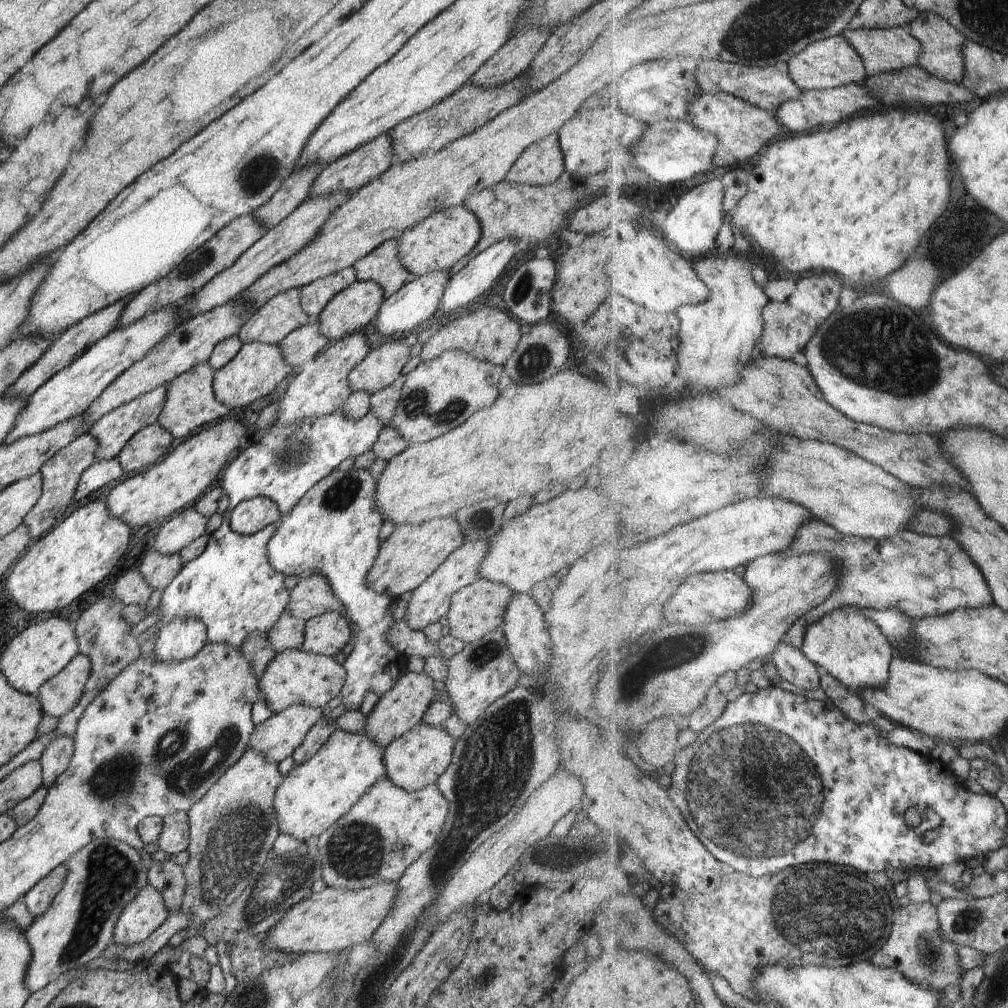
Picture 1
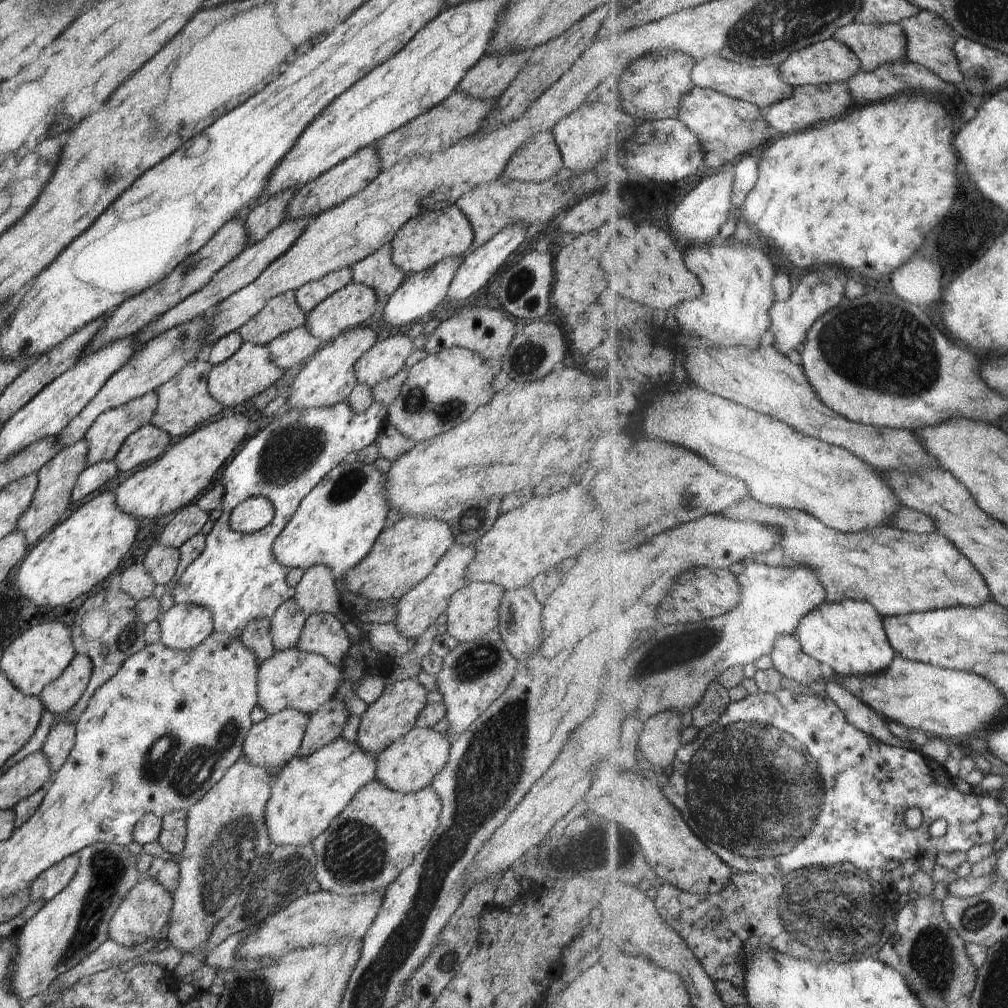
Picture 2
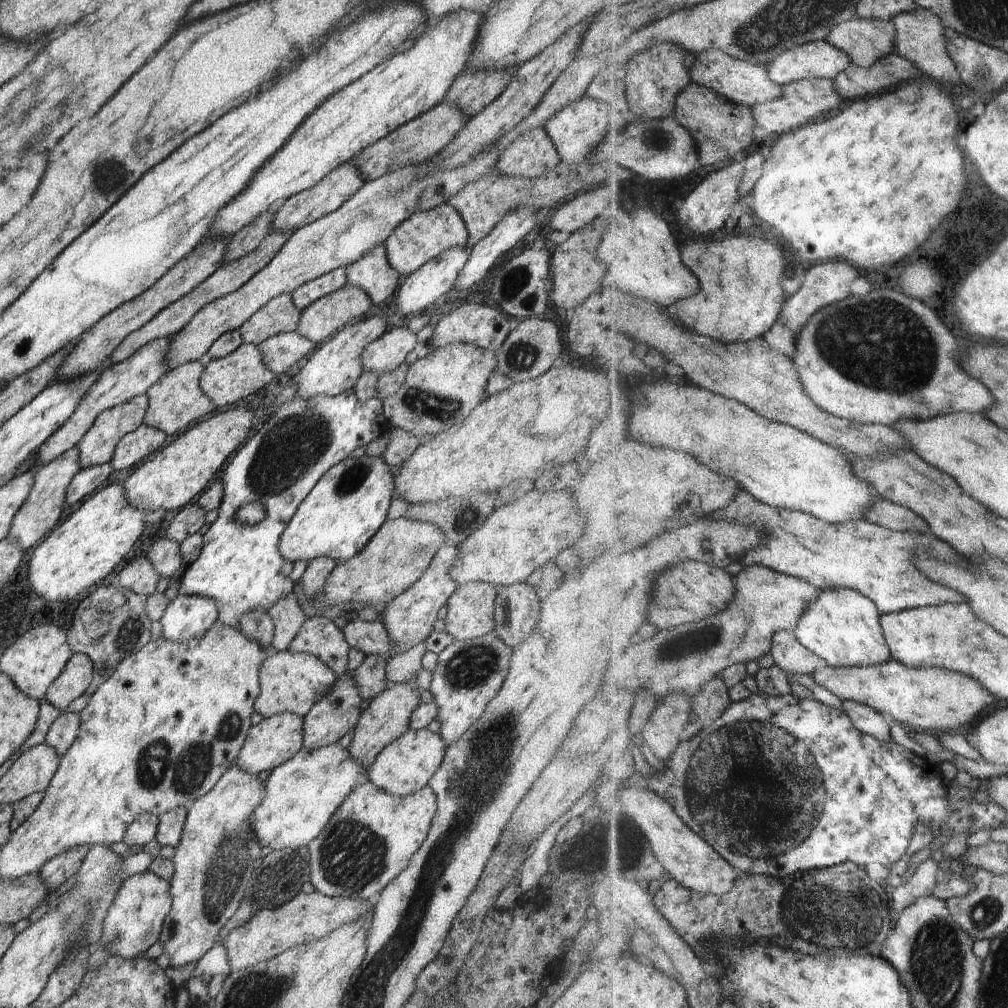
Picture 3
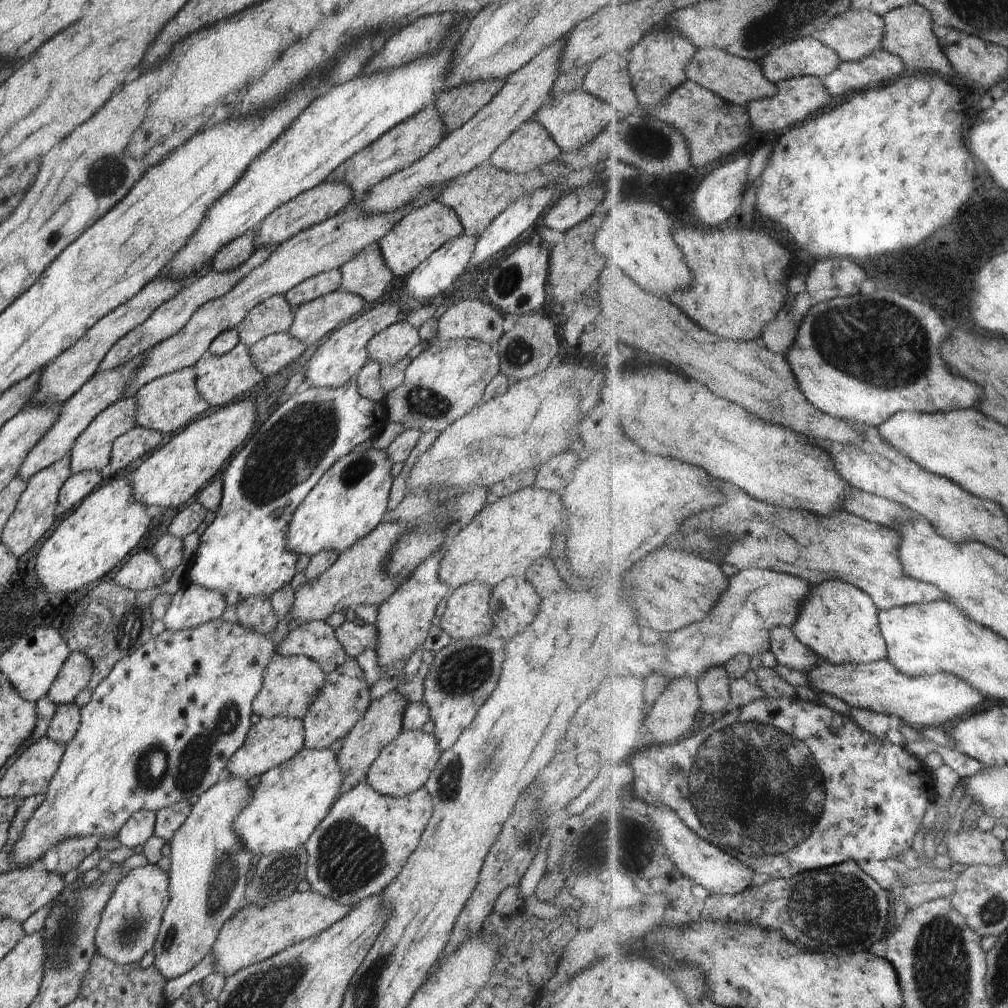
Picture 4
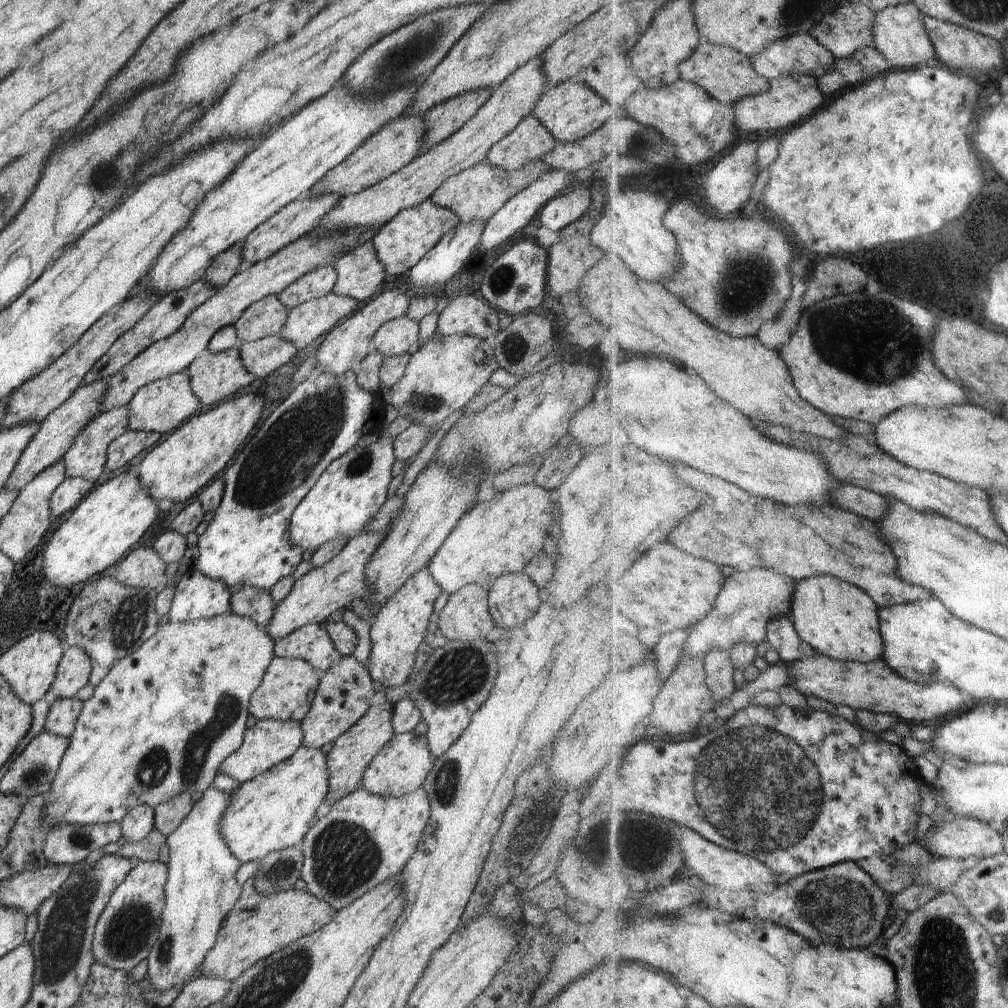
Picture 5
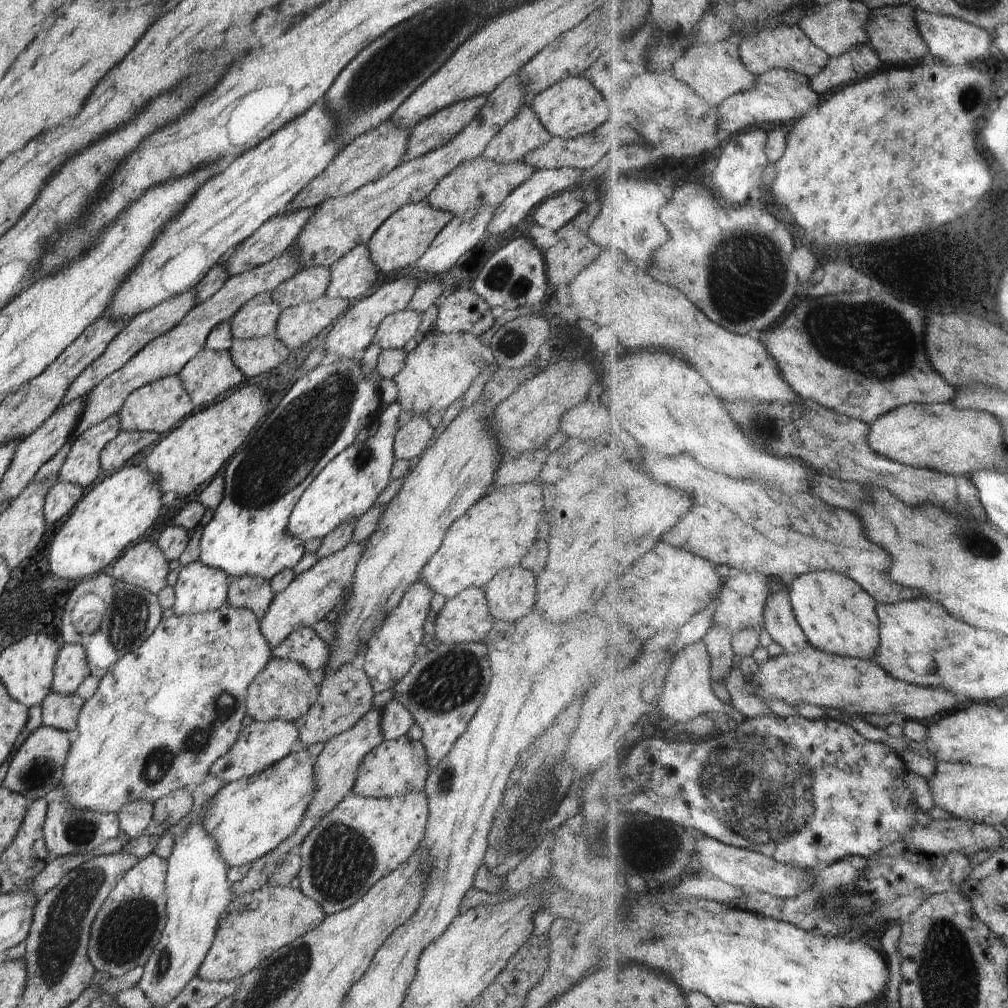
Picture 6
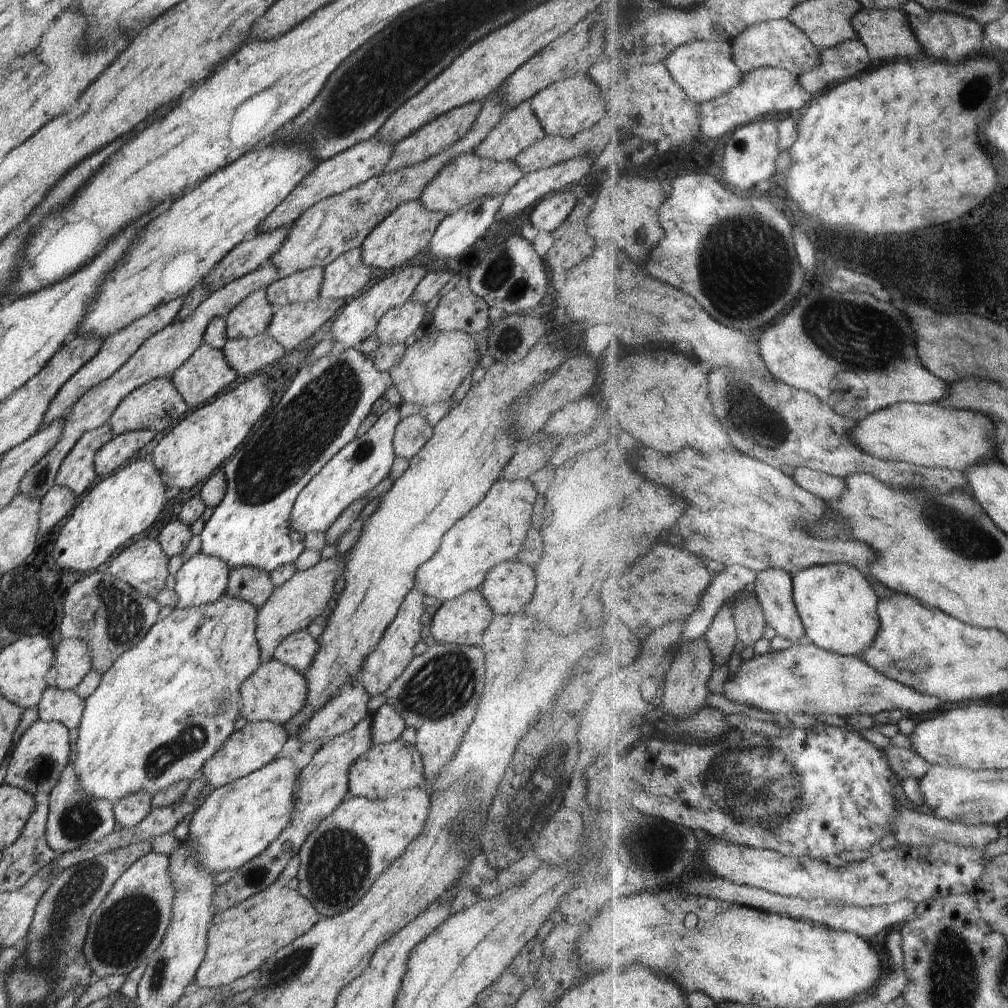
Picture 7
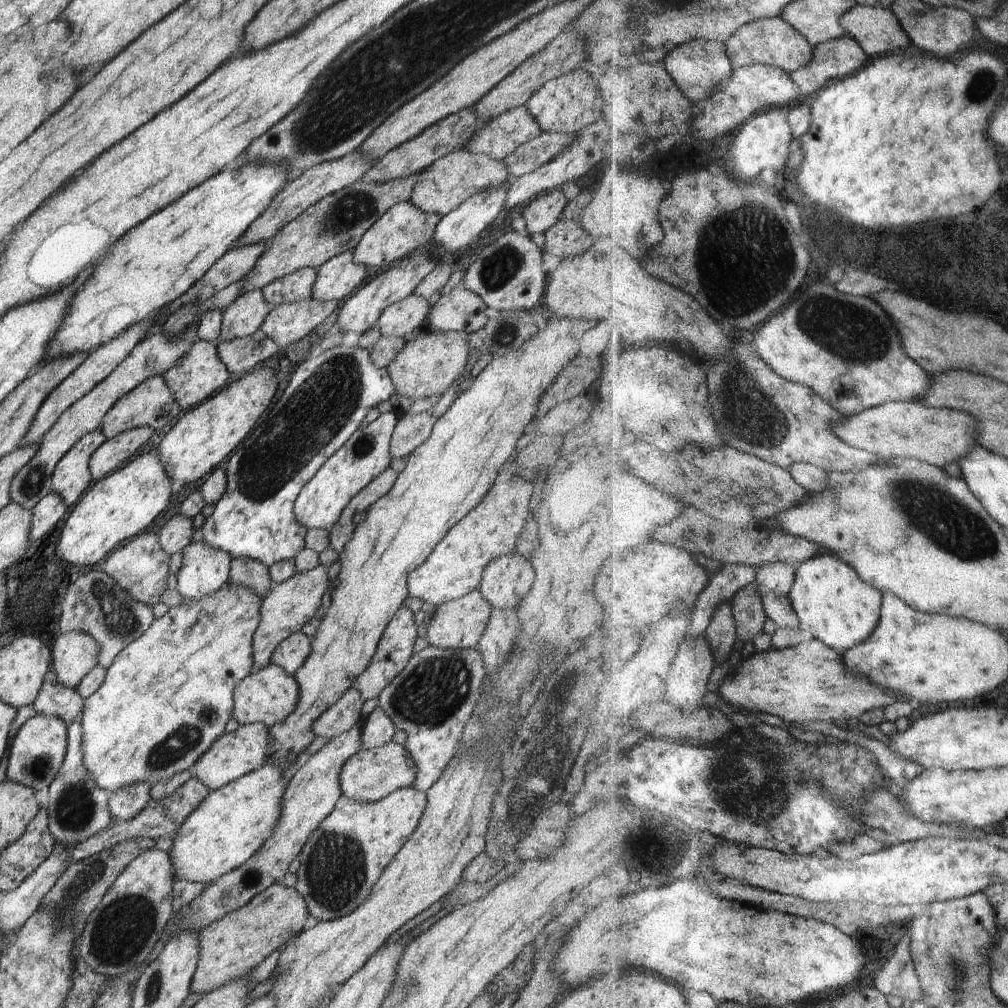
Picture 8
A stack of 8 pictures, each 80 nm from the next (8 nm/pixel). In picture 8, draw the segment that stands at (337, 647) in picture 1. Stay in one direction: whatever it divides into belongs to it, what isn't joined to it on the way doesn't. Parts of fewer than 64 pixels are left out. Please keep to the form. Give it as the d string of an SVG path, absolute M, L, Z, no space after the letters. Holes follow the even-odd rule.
M301 630L291 634L274 649L271 664L279 666L289 675L300 668L311 651L311 638Z

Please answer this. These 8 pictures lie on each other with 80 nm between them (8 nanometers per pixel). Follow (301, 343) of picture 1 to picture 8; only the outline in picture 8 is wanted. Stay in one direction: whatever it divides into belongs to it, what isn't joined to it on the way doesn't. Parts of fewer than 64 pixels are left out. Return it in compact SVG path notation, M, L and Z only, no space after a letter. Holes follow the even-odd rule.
M260 329L254 334L216 344L218 358L230 374L250 372L279 350L279 346Z

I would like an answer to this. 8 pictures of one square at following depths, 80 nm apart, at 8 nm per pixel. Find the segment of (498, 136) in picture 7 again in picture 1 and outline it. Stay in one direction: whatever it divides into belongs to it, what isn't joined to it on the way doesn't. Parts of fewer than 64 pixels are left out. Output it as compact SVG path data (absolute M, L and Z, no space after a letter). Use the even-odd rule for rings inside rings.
M554 132L530 144L516 164L510 168L506 180L516 184L546 186L554 184L566 172L560 132Z

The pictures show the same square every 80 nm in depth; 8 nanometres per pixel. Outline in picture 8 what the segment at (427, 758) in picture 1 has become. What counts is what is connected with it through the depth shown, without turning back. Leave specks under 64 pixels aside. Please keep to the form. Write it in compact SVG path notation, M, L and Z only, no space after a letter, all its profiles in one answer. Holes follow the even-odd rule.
M396 742L371 749L360 749L343 765L339 772L341 794L359 803L373 803L382 800L399 788L412 786L416 776L415 762L412 755Z

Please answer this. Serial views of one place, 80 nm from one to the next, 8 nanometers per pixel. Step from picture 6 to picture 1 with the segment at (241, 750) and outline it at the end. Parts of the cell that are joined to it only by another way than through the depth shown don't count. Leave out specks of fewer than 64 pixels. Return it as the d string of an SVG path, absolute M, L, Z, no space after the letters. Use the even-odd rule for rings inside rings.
M296 704L274 713L269 720L255 726L248 749L262 752L266 760L278 764L294 755L310 728L324 718L324 712L325 709Z

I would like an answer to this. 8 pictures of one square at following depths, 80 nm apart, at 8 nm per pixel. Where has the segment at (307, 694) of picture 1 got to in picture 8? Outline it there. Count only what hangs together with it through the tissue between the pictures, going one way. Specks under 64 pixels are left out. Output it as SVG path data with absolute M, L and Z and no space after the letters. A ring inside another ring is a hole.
M270 664L243 678L234 688L232 696L234 704L231 708L231 716L240 727L262 723L270 728L273 724L282 722L287 716L290 716L290 713L296 708L299 690L293 675L289 675L279 666Z

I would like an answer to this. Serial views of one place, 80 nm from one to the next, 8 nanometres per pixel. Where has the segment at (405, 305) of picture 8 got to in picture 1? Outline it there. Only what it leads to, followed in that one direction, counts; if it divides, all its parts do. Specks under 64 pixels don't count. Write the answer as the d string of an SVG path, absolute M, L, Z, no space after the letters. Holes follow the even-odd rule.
M386 342L369 354L348 376L348 386L352 392L366 392L372 396L394 384L401 376L402 369L411 360L410 350L404 342Z

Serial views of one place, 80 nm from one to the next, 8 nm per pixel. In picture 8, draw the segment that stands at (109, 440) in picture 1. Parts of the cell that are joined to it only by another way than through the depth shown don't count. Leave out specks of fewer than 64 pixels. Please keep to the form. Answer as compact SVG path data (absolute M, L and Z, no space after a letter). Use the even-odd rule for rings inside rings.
M96 429L85 434L58 461L50 477L51 492L54 492L68 507L76 504L92 482L88 459L107 438Z

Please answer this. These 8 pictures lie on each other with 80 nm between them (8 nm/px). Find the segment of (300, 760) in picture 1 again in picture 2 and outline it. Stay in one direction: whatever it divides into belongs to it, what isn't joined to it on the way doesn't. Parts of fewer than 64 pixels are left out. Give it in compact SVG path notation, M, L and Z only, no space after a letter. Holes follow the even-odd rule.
M334 697L310 715L296 757L308 758L343 734L344 725L347 724L350 715L348 710L344 710L344 707L345 702L340 702Z

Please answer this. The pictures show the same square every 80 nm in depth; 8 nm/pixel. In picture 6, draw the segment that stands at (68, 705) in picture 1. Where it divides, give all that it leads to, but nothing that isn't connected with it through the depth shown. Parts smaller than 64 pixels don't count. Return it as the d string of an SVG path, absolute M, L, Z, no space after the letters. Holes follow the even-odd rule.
M61 643L54 666L53 692L72 695L91 675L87 655L78 643Z

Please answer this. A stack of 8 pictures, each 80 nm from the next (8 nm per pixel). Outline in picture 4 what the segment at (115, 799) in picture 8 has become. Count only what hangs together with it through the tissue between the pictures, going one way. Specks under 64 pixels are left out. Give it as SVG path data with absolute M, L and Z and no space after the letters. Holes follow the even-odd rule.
M148 809L136 811L117 832L116 840L119 845L136 848L140 844L143 845L155 833L155 826L154 811Z

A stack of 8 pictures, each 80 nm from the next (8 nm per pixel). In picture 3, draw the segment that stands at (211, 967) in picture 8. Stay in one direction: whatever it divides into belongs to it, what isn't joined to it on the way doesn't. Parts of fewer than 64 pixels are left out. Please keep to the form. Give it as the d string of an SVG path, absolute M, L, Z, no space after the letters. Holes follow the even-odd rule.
M317 891L300 893L287 904L278 904L278 908L260 910L254 920L230 932L221 944L226 948L226 958L230 960L232 971L243 970L275 958L290 948L322 940L330 932L362 920L362 916L373 912L374 907L375 900L370 899L330 897Z

